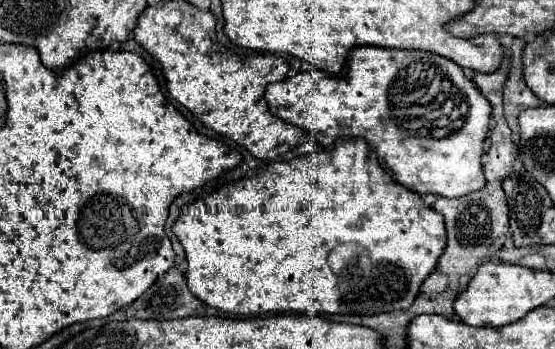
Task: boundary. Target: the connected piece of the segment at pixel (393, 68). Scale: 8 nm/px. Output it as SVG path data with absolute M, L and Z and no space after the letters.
M359 46L349 52L345 74L327 74L317 68L301 72L267 86L265 100L271 114L305 128L306 133L313 132L317 142L325 148L333 148L335 140L341 136L363 138L391 170L393 178L421 196L437 194L461 198L485 186L481 156L491 120L491 104L455 62L439 54Z

